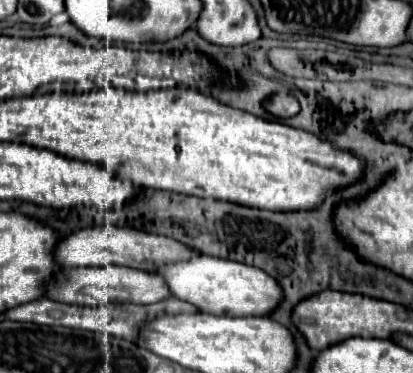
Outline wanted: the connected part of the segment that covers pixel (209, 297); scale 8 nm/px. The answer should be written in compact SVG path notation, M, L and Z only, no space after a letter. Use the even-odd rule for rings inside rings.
M196 254L188 260L160 266L154 274L164 278L172 296L216 316L266 316L282 298L282 290L264 270L240 262Z

